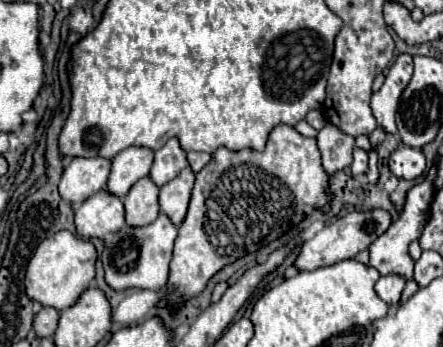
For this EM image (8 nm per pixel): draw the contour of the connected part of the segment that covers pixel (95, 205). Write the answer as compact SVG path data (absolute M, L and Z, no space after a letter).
M106 189L90 195L76 207L76 229L86 239L104 239L124 225L124 203Z

